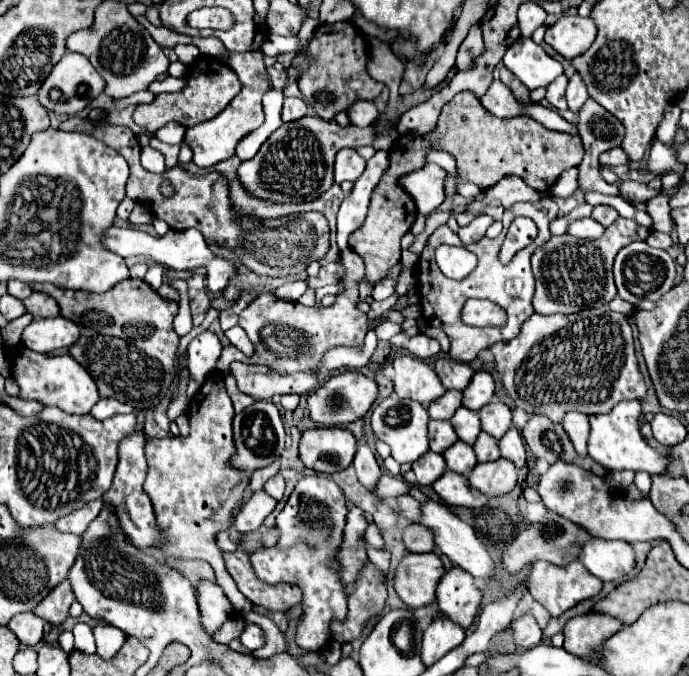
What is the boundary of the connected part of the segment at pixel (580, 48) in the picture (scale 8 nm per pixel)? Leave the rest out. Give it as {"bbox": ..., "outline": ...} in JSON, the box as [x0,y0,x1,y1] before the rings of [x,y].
{"bbox":[545,15,595,59],"outline":[[[563,15],[545,33],[545,43],[551,45],[561,57],[573,59],[585,53],[595,41],[595,23],[589,17]]]}

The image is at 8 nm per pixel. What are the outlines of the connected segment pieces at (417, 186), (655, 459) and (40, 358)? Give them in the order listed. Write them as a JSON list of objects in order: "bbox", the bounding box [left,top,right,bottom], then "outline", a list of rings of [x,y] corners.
[{"bbox":[401,165,447,215],"outline":[[[425,165],[423,169],[409,173],[407,181],[401,181],[415,199],[417,213],[429,215],[445,201],[445,177],[447,173],[439,165]]]},{"bbox":[587,401,669,475],"outline":[[[621,401],[607,415],[591,415],[589,417],[591,433],[587,441],[587,453],[597,463],[601,463],[607,471],[633,469],[633,471],[647,471],[651,475],[663,475],[669,467],[669,459],[647,445],[647,441],[639,433],[639,419],[641,419],[639,401]]]},{"bbox":[11,347,99,415],"outline":[[[21,347],[19,353],[13,353],[13,359],[19,359],[19,367],[11,369],[13,379],[19,385],[19,397],[29,401],[39,401],[43,405],[59,407],[65,413],[85,415],[93,409],[93,405],[99,401],[99,393],[95,387],[95,381],[89,377],[89,373],[71,357],[71,355],[41,355],[31,349]]]}]

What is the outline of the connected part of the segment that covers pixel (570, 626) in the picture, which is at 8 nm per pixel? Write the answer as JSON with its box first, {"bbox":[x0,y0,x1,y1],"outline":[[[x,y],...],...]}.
{"bbox":[563,613,623,657],"outline":[[[587,613],[573,617],[567,621],[563,629],[565,633],[563,649],[577,657],[587,657],[591,655],[593,649],[597,649],[605,639],[615,635],[621,627],[623,627],[621,621],[605,613]]]}

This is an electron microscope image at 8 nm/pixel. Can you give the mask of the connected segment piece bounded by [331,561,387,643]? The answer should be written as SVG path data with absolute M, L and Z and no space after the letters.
M371 561L365 563L365 569L357 575L357 589L347 599L347 617L345 621L333 621L331 625L331 639L339 643L353 641L361 635L367 621L381 613L387 587L385 587L385 573L381 573Z

